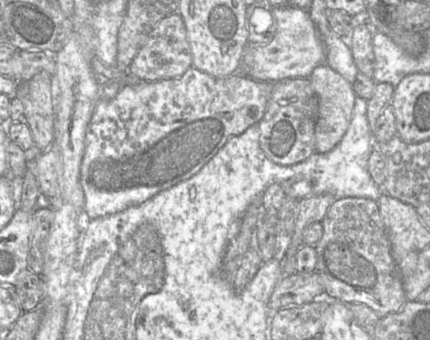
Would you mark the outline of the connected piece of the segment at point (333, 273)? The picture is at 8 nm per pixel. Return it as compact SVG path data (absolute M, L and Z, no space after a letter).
M357 197L337 199L321 223L323 235L315 247L315 271L322 279L327 299L346 305L365 304L379 318L400 311L407 299L377 202Z

